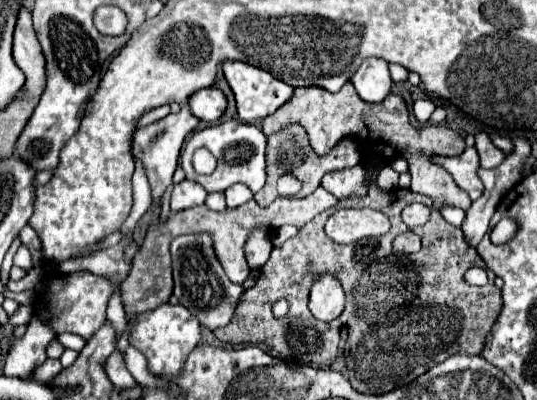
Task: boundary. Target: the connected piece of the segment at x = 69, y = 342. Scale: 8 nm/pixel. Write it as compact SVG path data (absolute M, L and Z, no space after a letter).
M69 332L59 334L57 340L59 340L65 348L71 348L71 350L81 350L81 348L85 346L85 340L83 340L81 336L77 336L77 334L69 334Z

